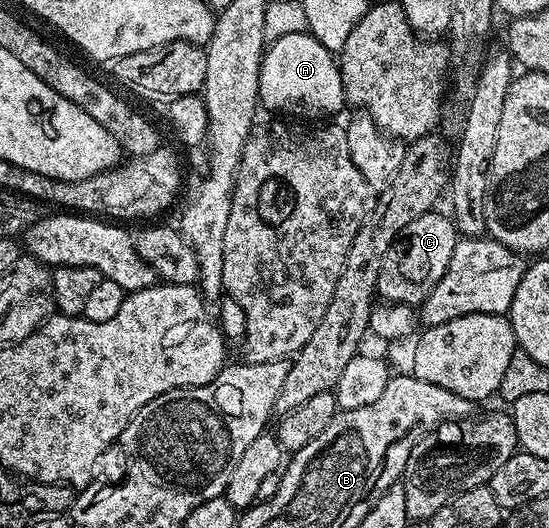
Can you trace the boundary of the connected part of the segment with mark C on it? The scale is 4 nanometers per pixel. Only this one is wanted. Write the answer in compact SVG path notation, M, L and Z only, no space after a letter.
M431 211L413 219L389 247L377 287L377 296L383 302L407 307L421 306L422 301L428 299L432 287L436 287L436 283L440 283L440 279L450 270L452 251L460 234L453 220L445 212L438 212Z

